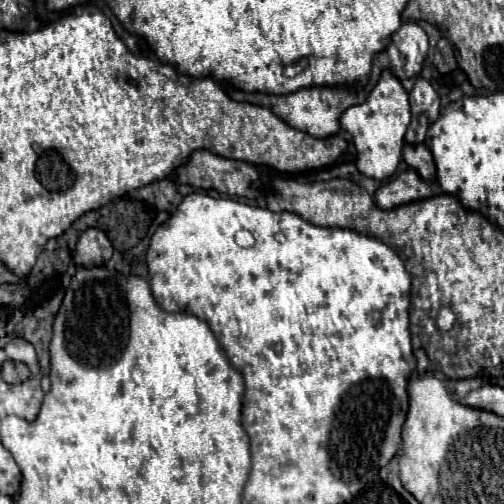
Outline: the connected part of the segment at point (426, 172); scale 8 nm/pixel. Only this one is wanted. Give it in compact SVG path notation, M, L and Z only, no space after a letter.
M425 143L419 145L405 145L403 147L403 159L409 167L413 167L427 183L435 183L435 161L431 151L425 147Z

